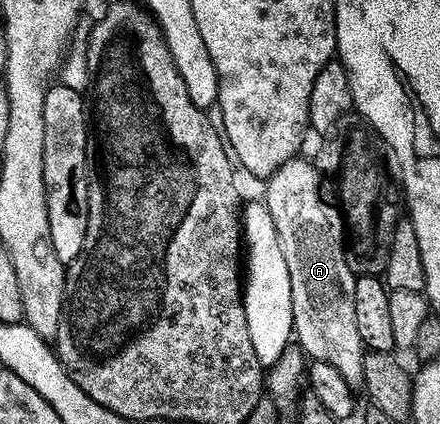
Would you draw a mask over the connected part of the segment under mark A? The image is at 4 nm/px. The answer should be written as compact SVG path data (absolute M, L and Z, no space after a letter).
M298 155L283 163L267 178L264 208L268 209L287 259L287 271L291 275L291 301L293 303L293 332L300 350L306 358L331 363L343 379L350 383L363 382L363 359L367 352L359 339L359 327L355 327L355 283L357 277L345 258L347 230L343 214L336 204L328 205L321 198L323 177L312 160L304 161Z

